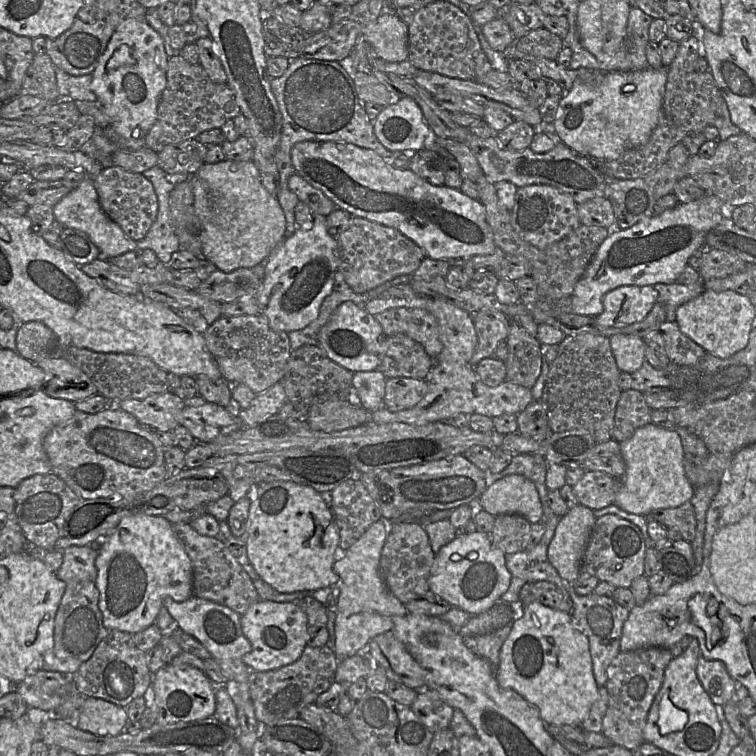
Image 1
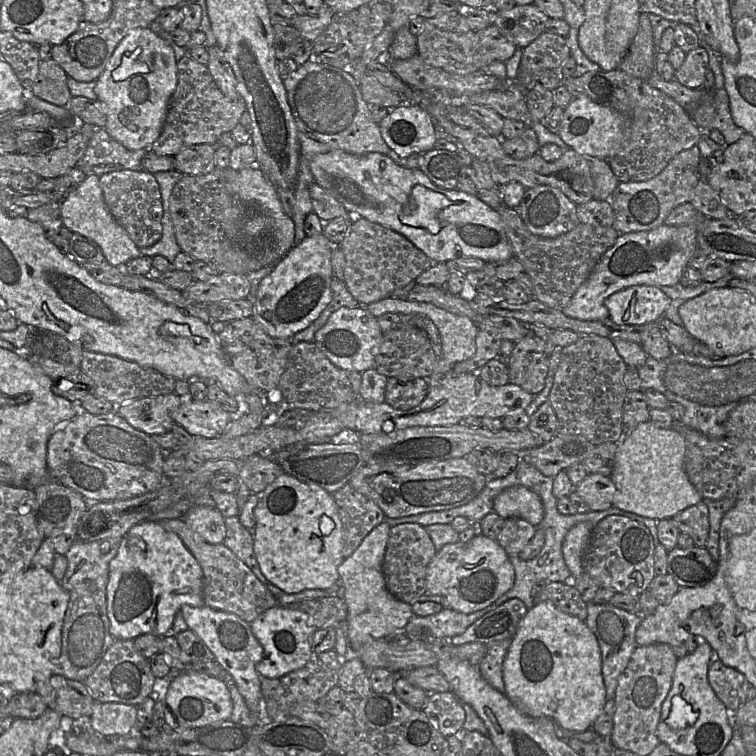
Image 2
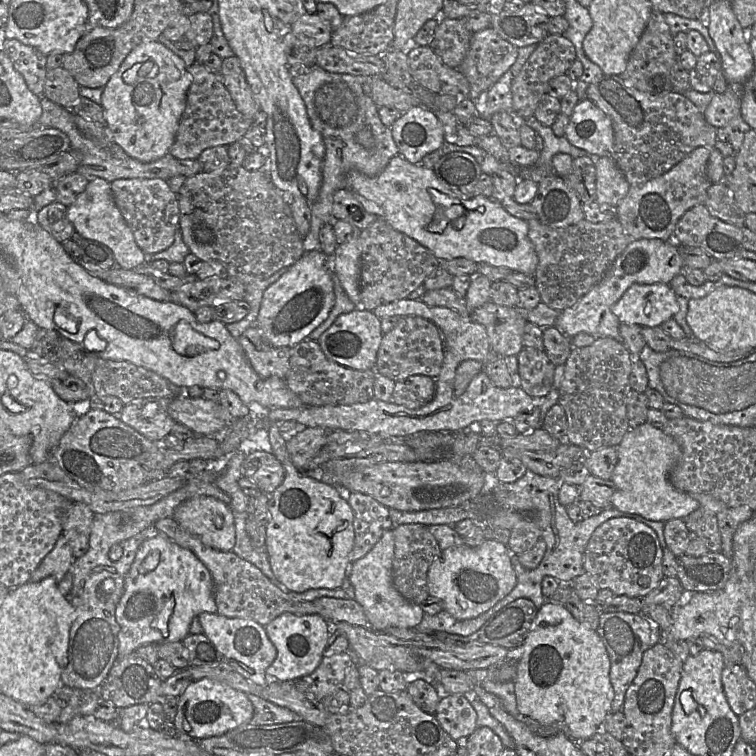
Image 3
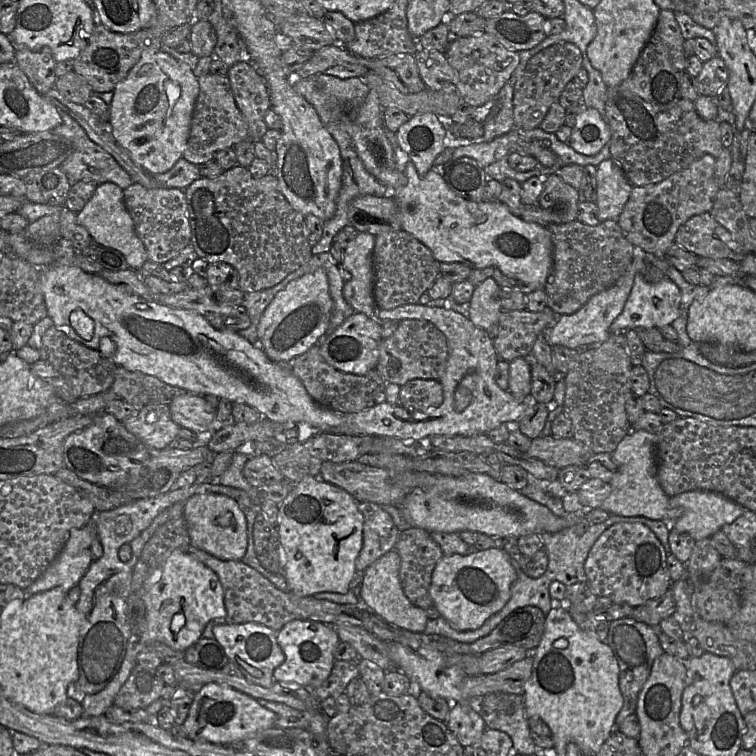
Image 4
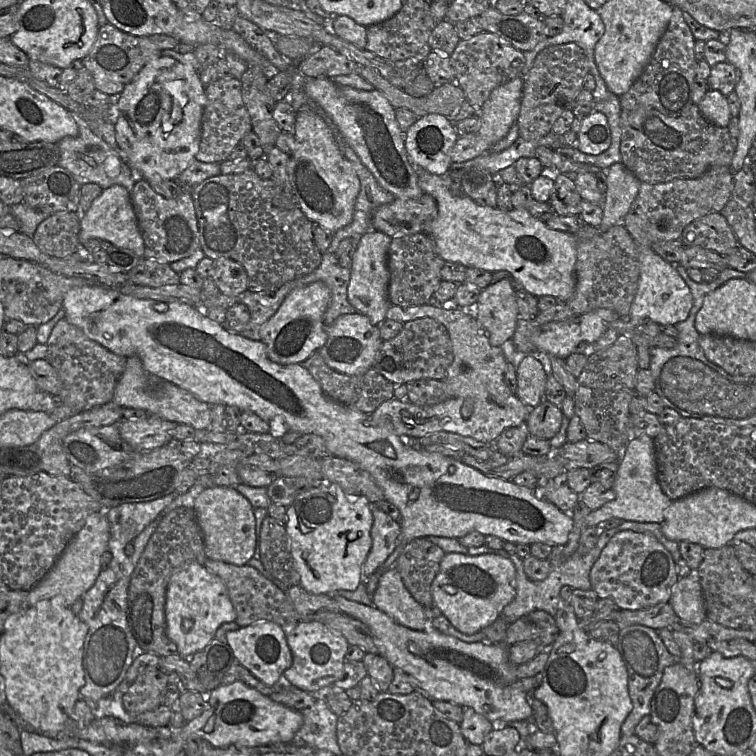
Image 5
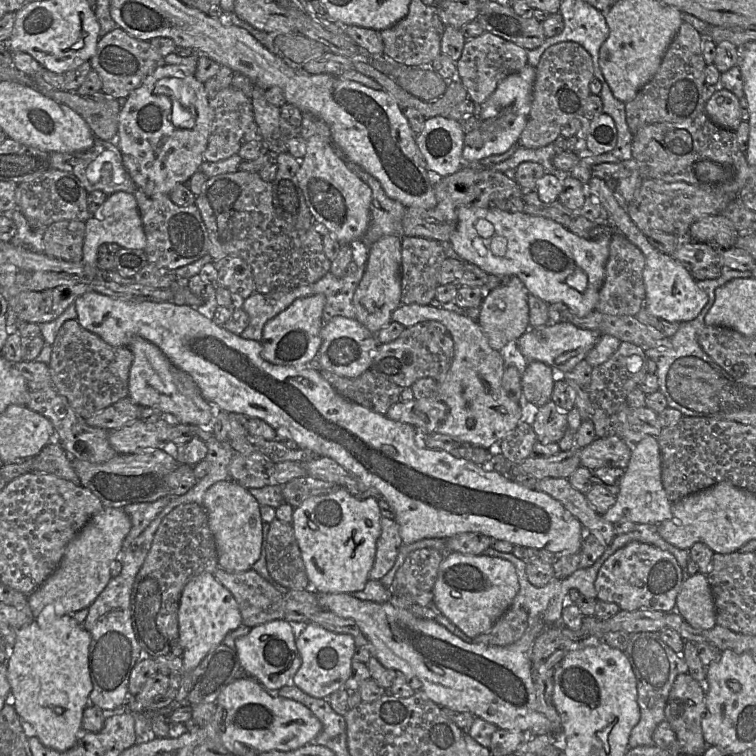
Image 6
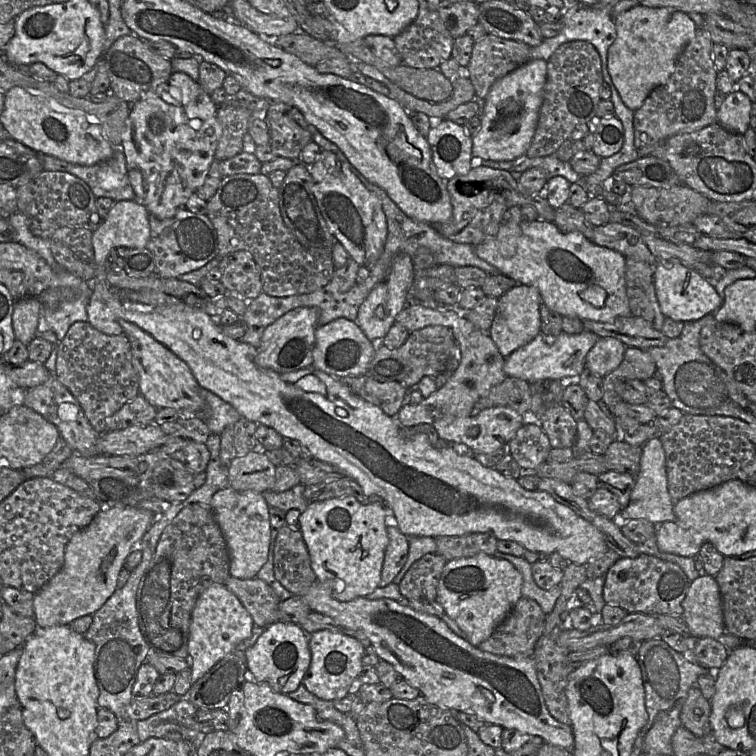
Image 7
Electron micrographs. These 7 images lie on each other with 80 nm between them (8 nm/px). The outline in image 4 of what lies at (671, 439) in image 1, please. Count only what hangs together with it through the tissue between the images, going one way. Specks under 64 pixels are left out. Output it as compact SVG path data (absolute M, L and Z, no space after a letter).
M631 429L613 452L616 470L609 497L600 509L618 516L640 516L651 520L673 522L681 516L681 509L670 507L670 497L662 490L656 476L657 434L645 430Z

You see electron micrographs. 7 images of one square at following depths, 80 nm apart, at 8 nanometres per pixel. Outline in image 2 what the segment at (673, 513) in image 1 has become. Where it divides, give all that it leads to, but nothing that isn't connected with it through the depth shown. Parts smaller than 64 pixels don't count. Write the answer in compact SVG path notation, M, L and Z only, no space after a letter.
M700 503L690 506L672 518L681 532L689 535L696 546L705 548L709 536L709 510Z

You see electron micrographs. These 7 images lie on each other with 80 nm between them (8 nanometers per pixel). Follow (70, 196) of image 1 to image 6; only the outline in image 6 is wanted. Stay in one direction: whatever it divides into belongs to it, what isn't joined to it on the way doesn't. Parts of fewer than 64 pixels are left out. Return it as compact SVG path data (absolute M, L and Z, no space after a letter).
M116 192L108 195L100 208L85 222L83 243L83 260L87 276L98 276L97 253L103 244L115 243L122 248L145 250L146 235L144 232L137 201L132 193Z

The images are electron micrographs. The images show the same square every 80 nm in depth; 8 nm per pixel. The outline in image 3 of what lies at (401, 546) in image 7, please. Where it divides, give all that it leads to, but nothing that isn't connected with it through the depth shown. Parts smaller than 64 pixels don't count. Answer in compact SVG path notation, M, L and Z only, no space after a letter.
M359 492L344 494L354 514L354 545L349 554L352 564L370 552L382 535L394 526L388 508L370 496Z

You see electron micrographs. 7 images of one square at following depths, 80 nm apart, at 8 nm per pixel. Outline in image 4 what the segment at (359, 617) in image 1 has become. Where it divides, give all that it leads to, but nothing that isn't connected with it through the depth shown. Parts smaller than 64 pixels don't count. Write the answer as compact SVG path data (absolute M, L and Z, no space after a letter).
M393 549L373 562L363 572L360 586L360 598L368 609L388 624L409 630L424 633L428 616L426 610L413 605L403 592L400 578L400 558Z

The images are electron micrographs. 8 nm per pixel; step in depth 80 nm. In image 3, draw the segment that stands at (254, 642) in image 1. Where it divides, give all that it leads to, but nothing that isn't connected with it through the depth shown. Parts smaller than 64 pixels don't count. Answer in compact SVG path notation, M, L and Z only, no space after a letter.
M283 613L264 628L277 650L276 659L267 669L268 675L282 682L294 682L314 672L321 663L330 635L330 622L321 616Z

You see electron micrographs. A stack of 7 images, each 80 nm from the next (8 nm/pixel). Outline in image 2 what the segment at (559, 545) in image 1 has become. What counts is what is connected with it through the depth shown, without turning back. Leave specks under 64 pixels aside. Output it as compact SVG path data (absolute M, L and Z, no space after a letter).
M580 522L573 526L566 534L562 553L565 564L571 576L578 578L583 572L583 556L588 546L594 525L589 522Z

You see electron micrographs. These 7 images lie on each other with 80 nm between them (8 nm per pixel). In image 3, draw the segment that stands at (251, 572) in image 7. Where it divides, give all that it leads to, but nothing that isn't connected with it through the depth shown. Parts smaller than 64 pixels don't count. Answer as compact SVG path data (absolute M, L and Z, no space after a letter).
M210 496L184 502L174 519L191 535L215 550L233 551L236 542L234 513L230 506Z

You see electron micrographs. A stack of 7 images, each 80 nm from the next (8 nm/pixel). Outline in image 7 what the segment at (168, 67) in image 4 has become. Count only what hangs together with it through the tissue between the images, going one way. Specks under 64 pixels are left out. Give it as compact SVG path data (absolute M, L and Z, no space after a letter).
M174 71L167 82L131 103L121 146L137 200L150 214L160 219L173 217L180 208L185 208L188 198L204 184L221 138L217 108L198 81L178 71Z

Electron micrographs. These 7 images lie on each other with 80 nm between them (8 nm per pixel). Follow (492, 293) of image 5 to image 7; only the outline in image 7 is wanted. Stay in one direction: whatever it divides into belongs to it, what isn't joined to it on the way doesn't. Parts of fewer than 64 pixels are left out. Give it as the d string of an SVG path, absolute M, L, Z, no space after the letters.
M515 283L498 298L496 314L488 334L503 357L508 357L541 333L540 306L542 303L536 288L521 283Z

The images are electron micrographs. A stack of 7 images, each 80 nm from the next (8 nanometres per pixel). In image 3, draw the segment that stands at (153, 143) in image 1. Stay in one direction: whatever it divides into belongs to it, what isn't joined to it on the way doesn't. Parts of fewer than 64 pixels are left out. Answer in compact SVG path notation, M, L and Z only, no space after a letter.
M197 62L188 66L187 69L191 74L192 82L186 97L186 107L169 154L177 160L198 160L201 153L208 148L228 147L239 142L252 122L237 109L221 74L215 74Z

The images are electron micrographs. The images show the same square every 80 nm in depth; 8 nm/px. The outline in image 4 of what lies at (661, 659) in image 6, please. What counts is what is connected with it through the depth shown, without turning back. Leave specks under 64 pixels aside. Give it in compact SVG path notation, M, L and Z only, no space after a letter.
M625 617L609 622L605 643L612 650L619 666L619 688L623 696L623 706L617 714L615 727L634 714L640 690L646 682L654 660L664 653L658 638L658 627L639 622L632 617Z

